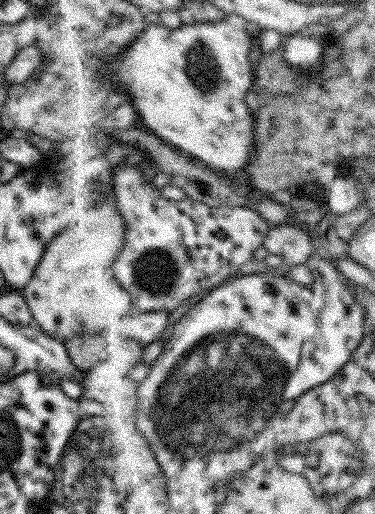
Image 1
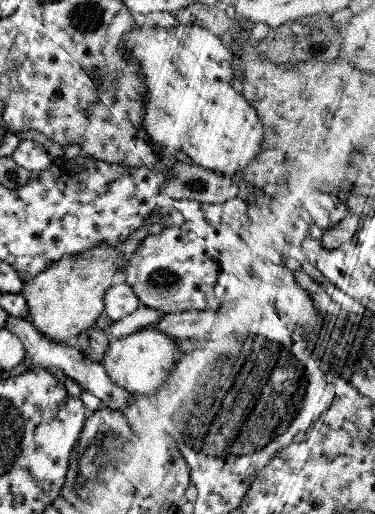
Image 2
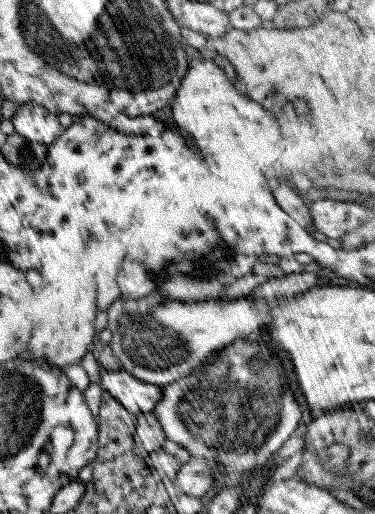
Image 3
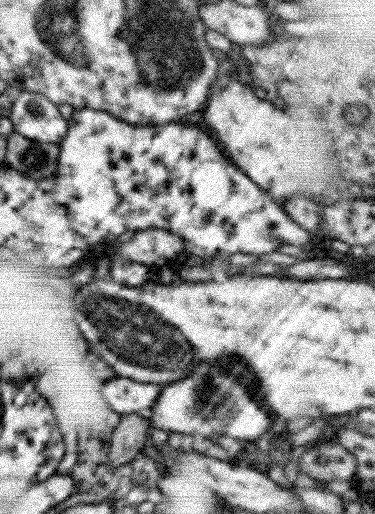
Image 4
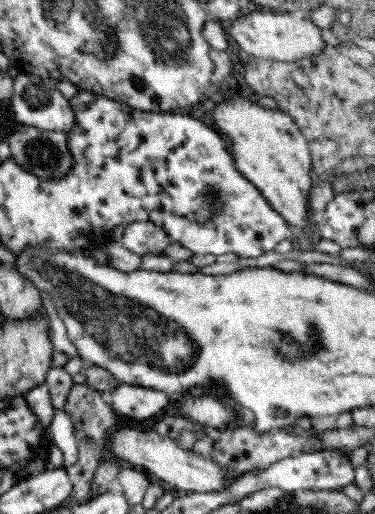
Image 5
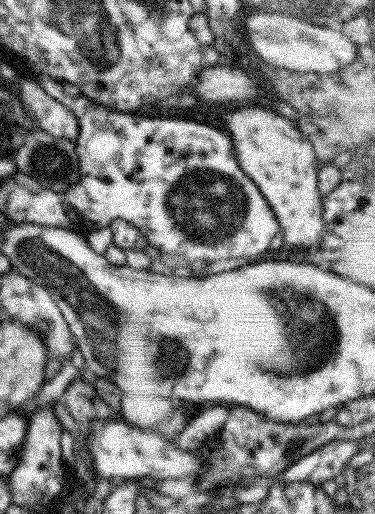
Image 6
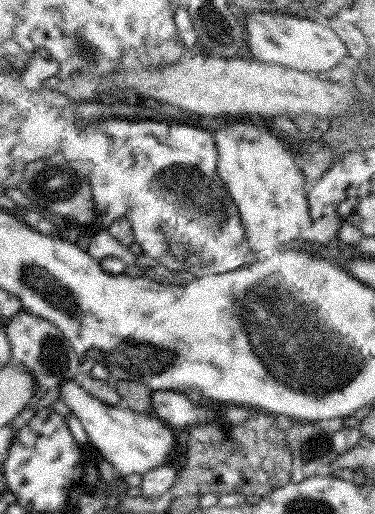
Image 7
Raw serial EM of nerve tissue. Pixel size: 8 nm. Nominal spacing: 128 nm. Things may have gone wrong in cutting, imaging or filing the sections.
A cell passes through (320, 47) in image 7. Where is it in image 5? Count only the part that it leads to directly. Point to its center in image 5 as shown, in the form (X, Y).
(278, 37)

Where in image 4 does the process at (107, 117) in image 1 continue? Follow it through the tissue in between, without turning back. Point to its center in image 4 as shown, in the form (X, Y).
(121, 38)

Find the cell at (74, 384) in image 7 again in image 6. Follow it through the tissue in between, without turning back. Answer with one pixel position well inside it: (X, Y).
(115, 450)

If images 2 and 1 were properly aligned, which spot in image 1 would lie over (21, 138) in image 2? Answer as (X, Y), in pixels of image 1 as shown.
(12, 133)

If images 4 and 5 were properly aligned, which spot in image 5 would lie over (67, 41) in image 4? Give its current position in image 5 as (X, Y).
(72, 29)

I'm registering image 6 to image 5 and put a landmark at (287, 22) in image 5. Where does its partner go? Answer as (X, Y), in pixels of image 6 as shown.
(289, 23)

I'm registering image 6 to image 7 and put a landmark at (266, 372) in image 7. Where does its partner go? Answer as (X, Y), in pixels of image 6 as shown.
(246, 372)

